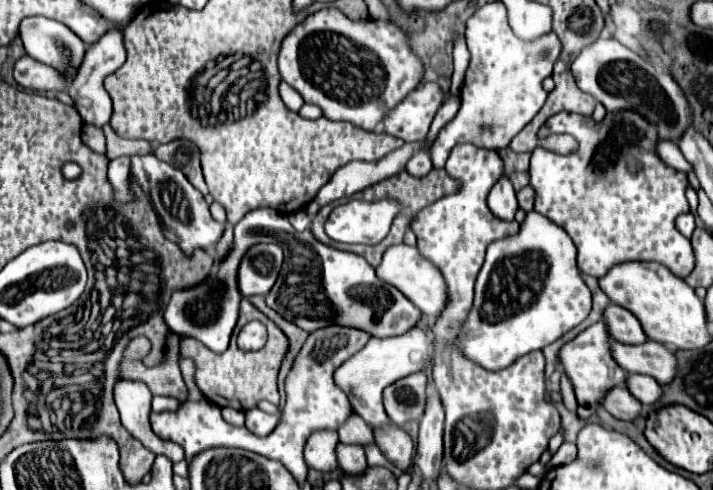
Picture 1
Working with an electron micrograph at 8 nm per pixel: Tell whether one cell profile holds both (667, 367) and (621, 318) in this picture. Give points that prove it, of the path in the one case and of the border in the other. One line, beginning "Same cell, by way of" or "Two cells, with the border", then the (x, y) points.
Two cells, with the border (614, 340), (618, 341), (619, 343), (624, 343), (625, 345), (642, 345), (643, 343), (646, 343), (648, 340)

